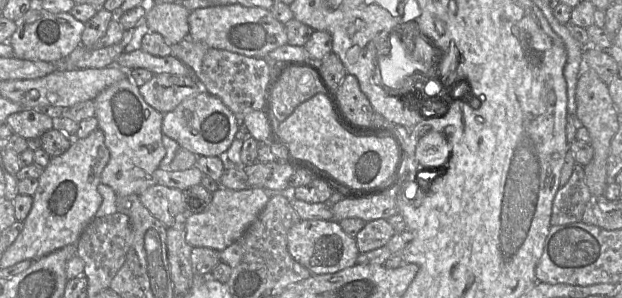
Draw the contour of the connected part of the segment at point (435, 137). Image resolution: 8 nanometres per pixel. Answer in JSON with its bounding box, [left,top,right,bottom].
[415,131,451,170]

